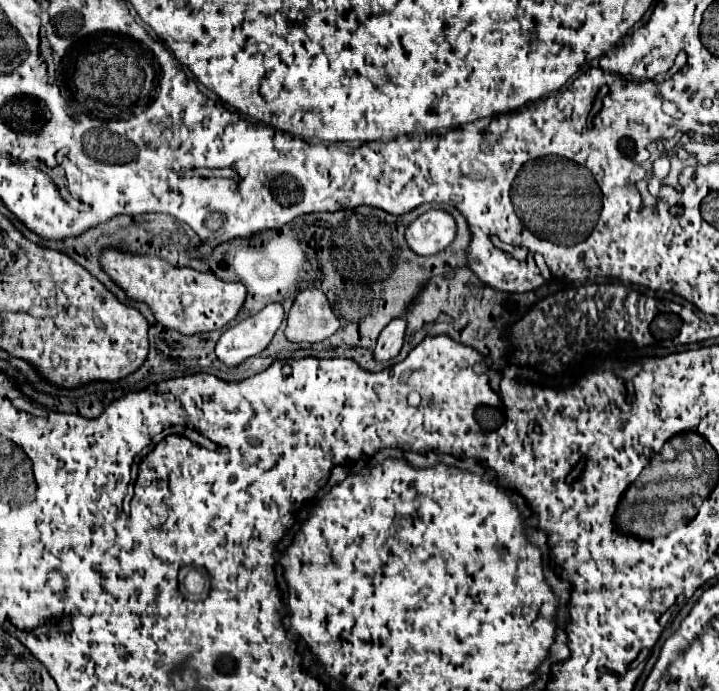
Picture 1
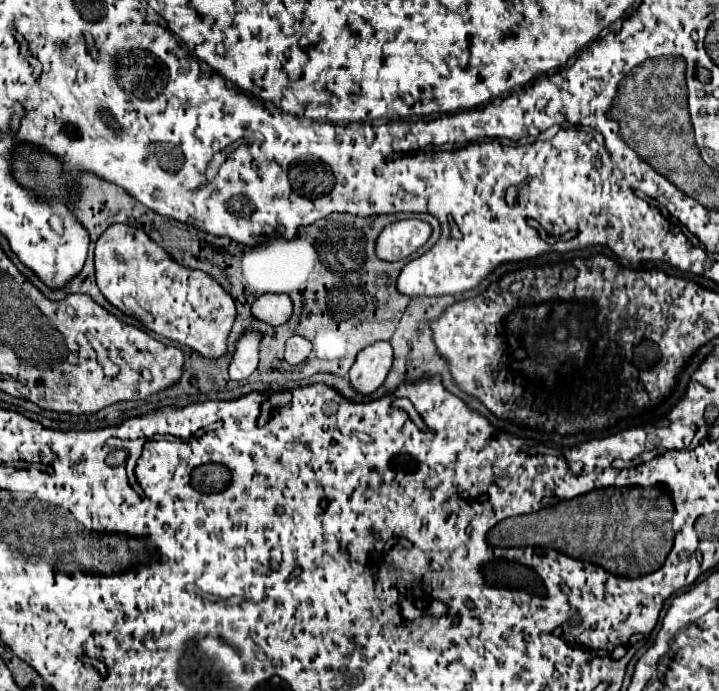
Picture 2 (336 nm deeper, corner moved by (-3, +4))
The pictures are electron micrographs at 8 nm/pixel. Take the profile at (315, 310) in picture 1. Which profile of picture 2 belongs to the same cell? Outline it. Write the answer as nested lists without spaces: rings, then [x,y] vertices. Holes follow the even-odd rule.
[[[292,335],[288,341],[286,341],[286,355],[284,359],[290,363],[290,365],[298,365],[302,363],[308,353],[312,351],[312,343],[306,339],[306,337],[300,337],[300,335]]]

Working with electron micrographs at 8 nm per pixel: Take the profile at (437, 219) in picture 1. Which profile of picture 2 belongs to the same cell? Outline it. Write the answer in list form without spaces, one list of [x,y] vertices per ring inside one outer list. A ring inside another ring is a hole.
[[[406,219],[386,225],[376,241],[378,257],[384,261],[400,261],[418,251],[432,235],[430,223],[422,219]]]

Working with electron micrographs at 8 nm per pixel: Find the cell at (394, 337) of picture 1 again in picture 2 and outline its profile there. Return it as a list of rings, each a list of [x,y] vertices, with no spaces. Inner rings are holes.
[[[376,341],[374,345],[362,349],[362,353],[358,353],[356,363],[350,369],[352,387],[364,395],[376,391],[384,383],[392,367],[392,359],[394,349],[390,341]]]

